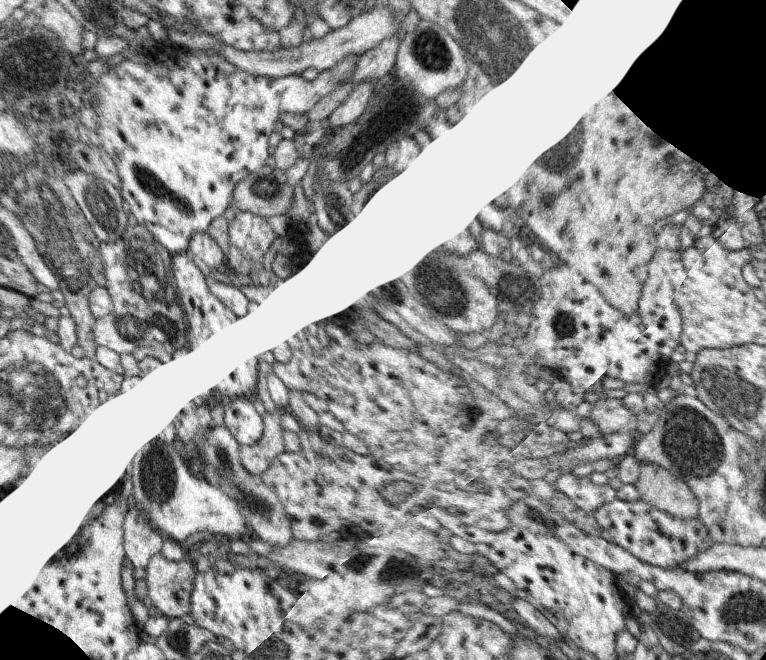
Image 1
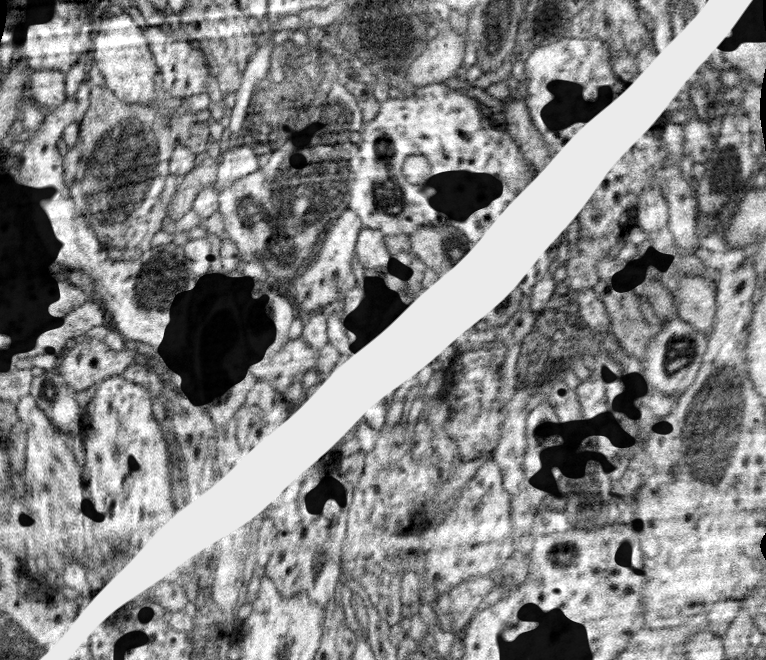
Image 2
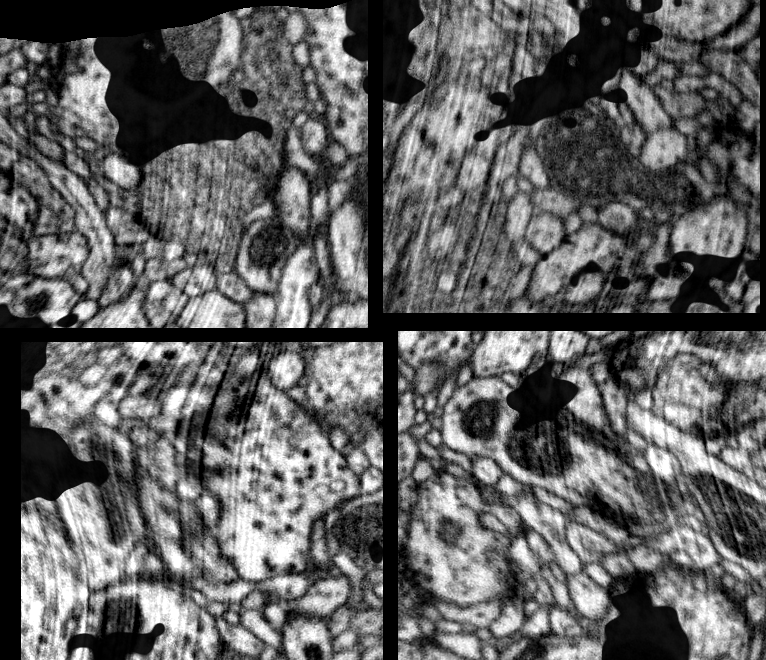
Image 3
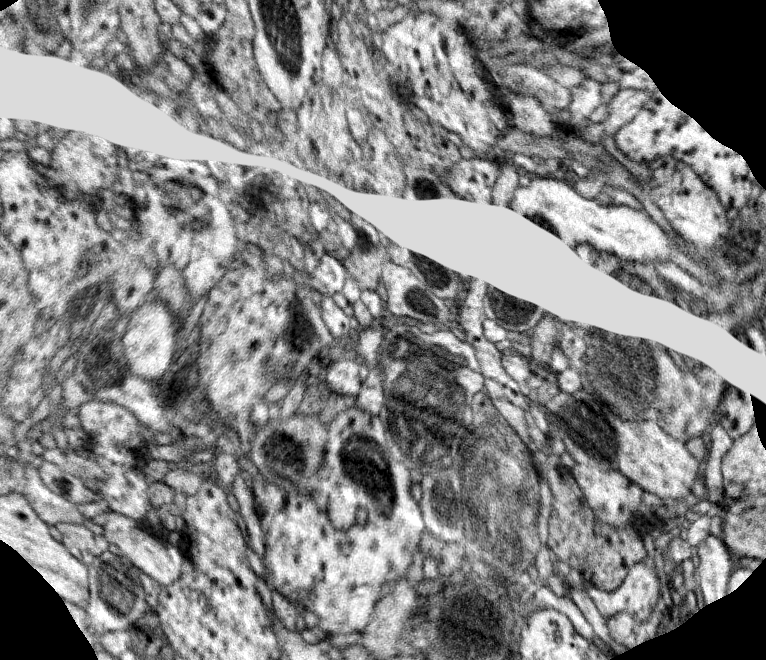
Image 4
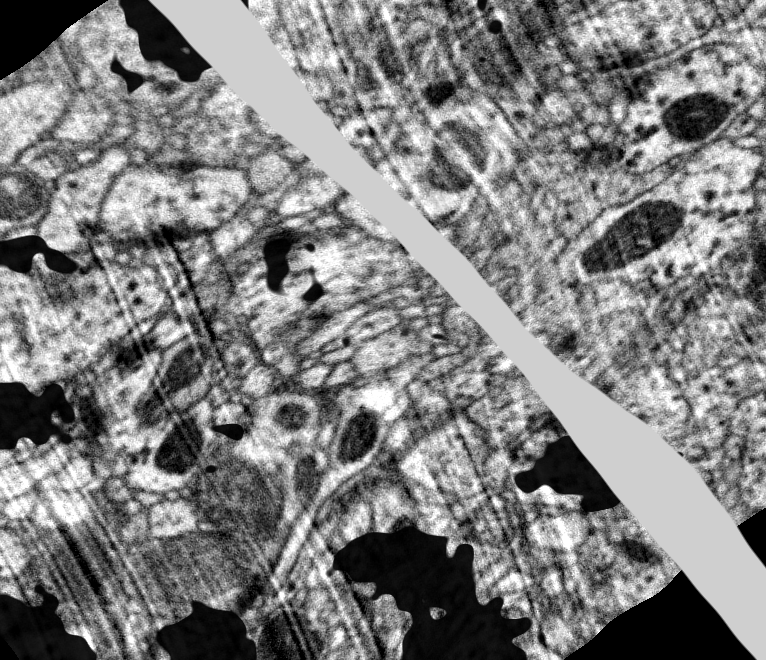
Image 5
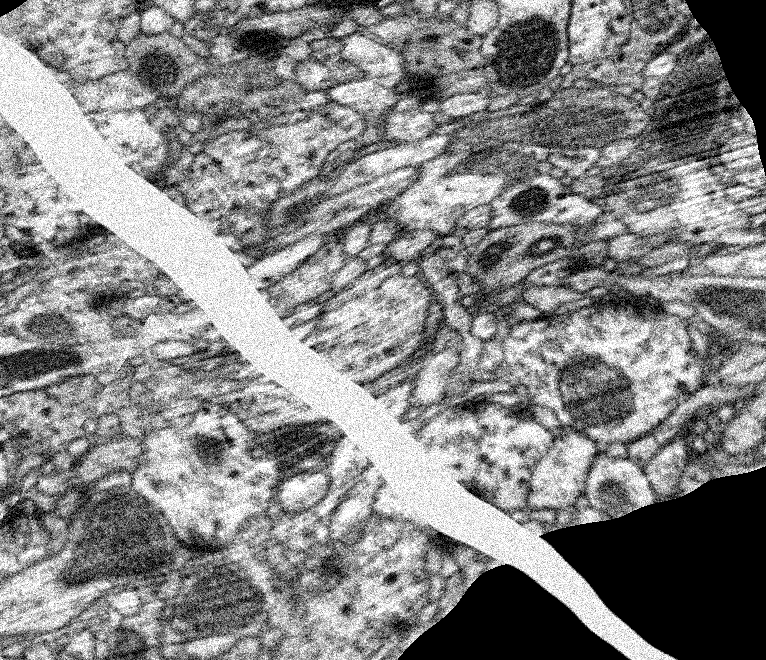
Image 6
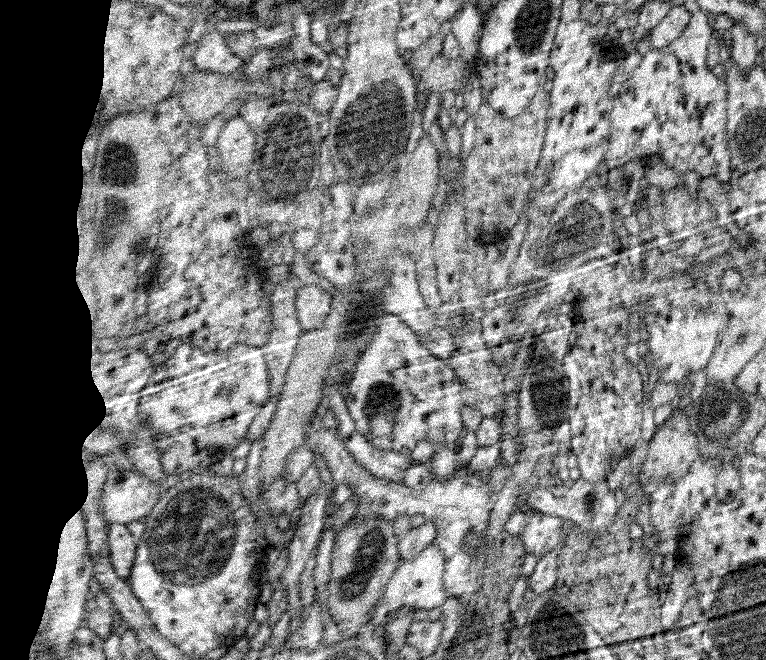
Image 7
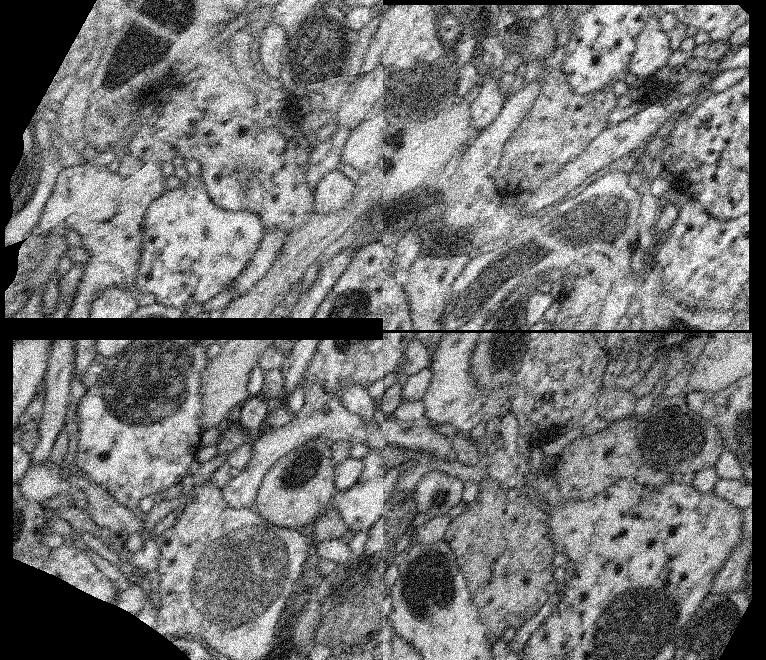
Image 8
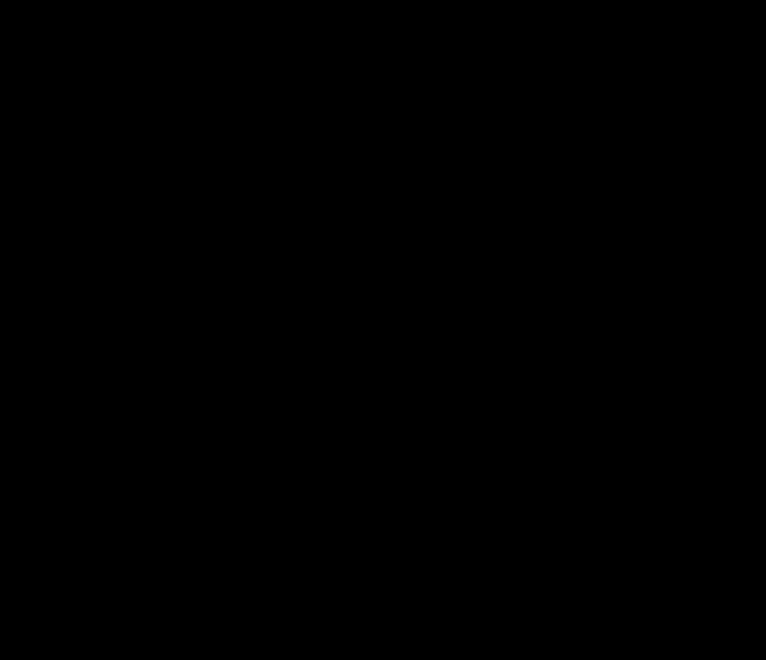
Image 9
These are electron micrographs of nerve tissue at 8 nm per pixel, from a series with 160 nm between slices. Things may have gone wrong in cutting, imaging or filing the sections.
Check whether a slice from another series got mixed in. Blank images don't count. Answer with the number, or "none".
3

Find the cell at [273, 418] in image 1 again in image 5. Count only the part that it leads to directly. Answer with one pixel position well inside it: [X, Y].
[383, 351]

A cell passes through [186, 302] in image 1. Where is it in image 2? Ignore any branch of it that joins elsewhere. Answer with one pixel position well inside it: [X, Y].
[329, 274]

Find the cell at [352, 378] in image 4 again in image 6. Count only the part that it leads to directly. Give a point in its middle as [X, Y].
[415, 244]

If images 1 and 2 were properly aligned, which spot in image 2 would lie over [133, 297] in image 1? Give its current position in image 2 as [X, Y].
[276, 185]

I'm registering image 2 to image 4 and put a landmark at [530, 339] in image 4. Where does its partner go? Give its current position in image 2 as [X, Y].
[173, 230]

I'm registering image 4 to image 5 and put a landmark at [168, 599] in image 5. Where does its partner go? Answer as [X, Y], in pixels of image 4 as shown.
[520, 536]

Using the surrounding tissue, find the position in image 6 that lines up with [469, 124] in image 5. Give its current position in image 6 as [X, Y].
[170, 489]

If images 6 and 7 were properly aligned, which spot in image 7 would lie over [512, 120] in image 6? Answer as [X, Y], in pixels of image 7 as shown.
[507, 604]

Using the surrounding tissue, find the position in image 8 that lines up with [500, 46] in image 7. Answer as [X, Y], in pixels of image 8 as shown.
[585, 35]

